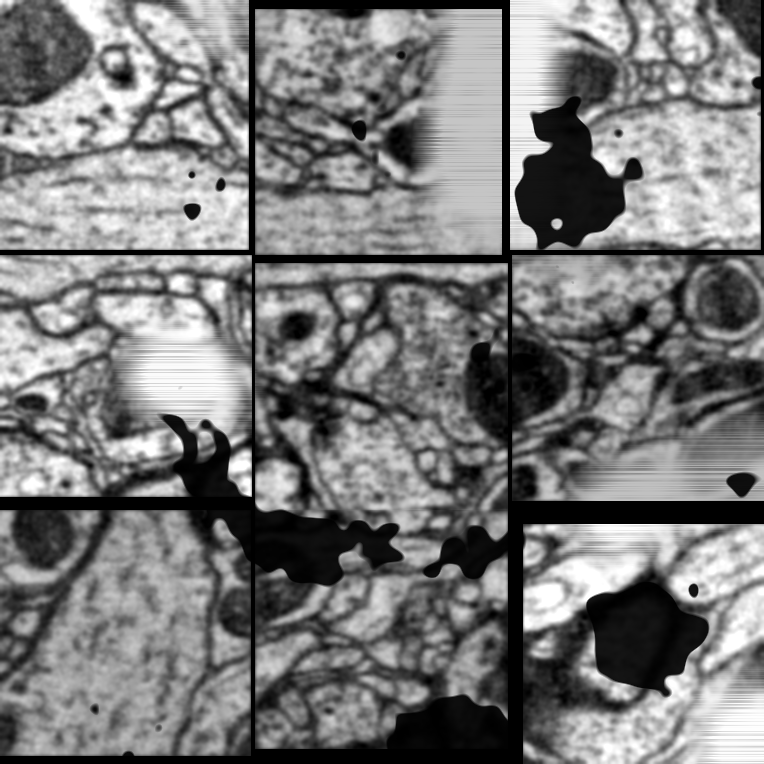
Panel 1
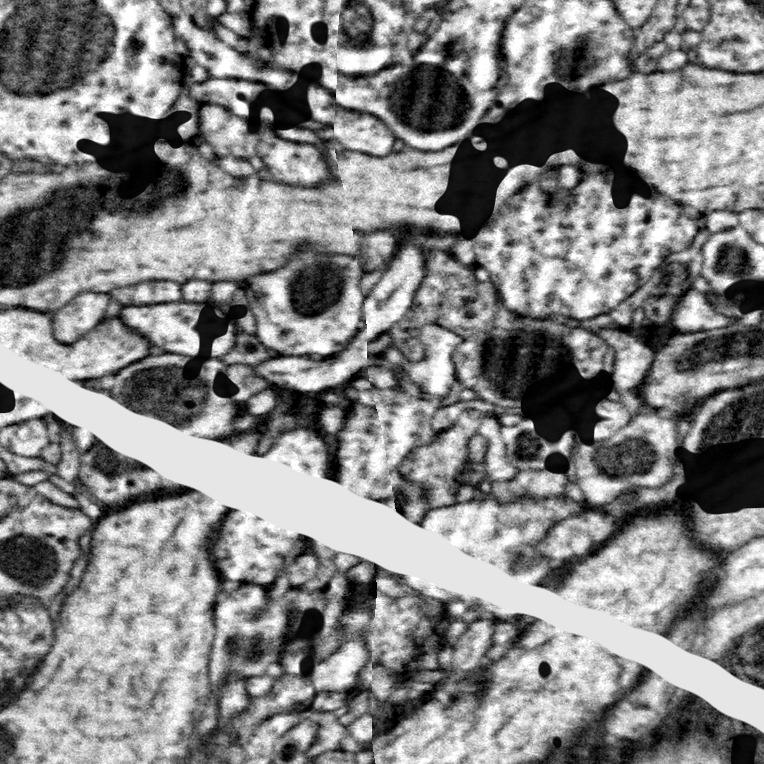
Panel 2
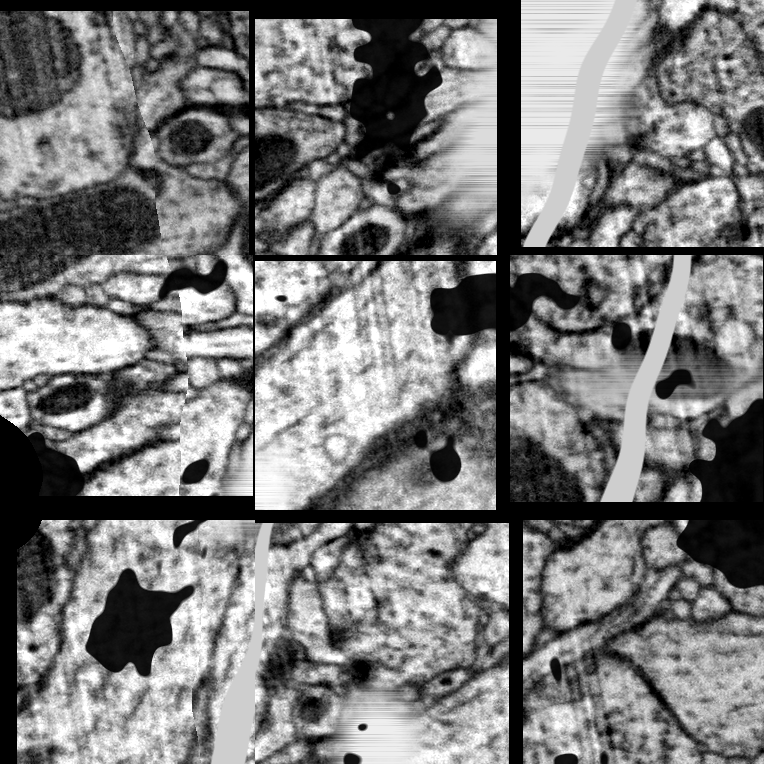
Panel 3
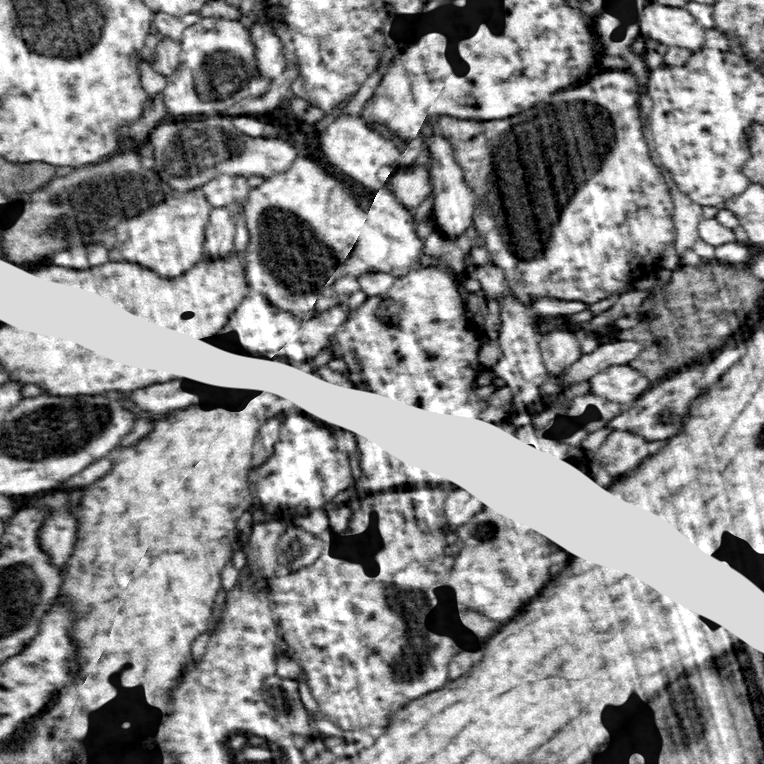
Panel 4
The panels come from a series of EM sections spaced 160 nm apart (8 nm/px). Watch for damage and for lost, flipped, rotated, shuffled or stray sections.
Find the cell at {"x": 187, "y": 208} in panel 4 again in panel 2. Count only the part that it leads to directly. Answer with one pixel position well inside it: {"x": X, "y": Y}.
{"x": 156, "y": 292}

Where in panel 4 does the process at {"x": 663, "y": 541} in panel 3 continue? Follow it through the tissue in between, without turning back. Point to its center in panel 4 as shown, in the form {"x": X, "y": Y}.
{"x": 676, "y": 27}

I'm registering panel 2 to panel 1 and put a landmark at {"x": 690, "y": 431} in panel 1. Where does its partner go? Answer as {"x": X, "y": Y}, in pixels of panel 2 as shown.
{"x": 696, "y": 407}

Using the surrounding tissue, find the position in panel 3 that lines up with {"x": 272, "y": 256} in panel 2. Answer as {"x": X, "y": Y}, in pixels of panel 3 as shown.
{"x": 238, "y": 245}

